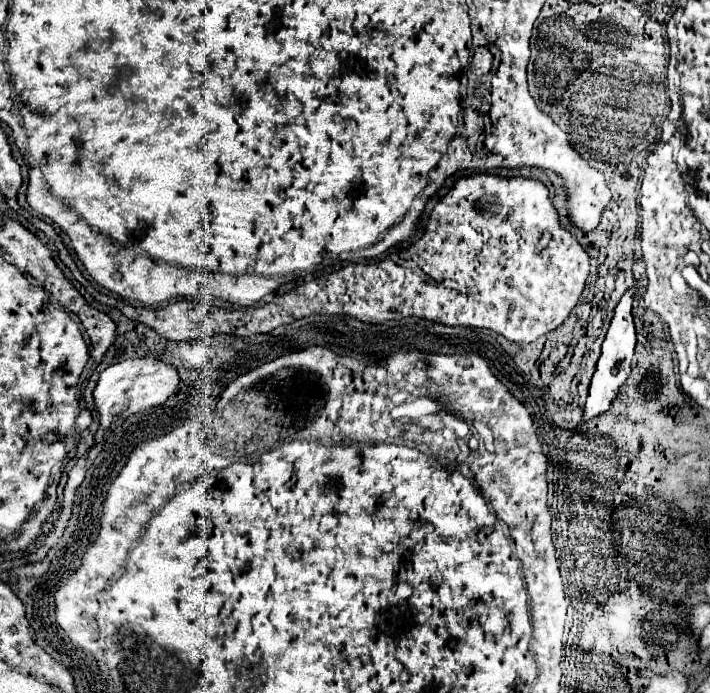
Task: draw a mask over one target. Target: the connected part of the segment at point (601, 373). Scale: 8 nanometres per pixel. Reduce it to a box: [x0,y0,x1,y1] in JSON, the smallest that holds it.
[584,287,636,421]

